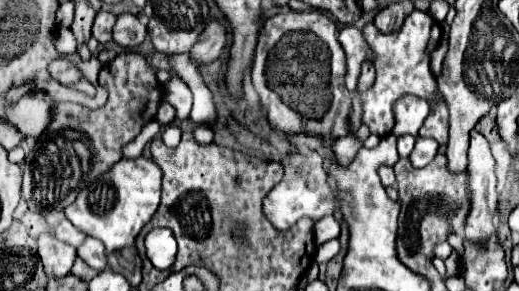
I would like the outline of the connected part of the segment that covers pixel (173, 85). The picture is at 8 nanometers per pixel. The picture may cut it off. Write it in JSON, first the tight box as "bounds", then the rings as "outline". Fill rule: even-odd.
{"bounds":[163,75,193,121],"outline":[[[171,75],[169,83],[163,85],[163,99],[175,107],[175,111],[177,111],[177,121],[189,119],[191,99],[193,99],[193,97],[191,97],[189,87],[187,87],[177,75]]]}

